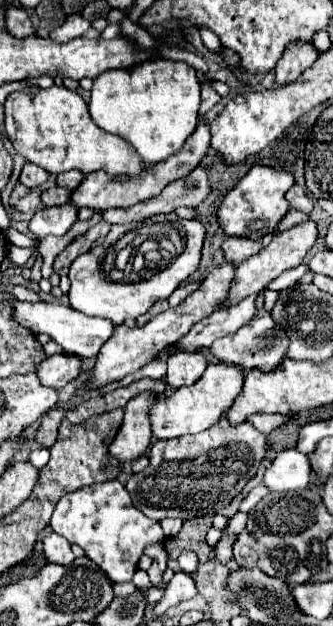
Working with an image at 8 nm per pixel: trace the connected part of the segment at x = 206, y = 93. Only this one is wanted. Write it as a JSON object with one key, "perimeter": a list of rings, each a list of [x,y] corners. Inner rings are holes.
{"perimeter":[[[202,84],[202,106],[200,106],[200,118],[206,116],[208,110],[212,110],[212,106],[216,106],[220,102],[220,96],[212,90],[210,84]]]}

